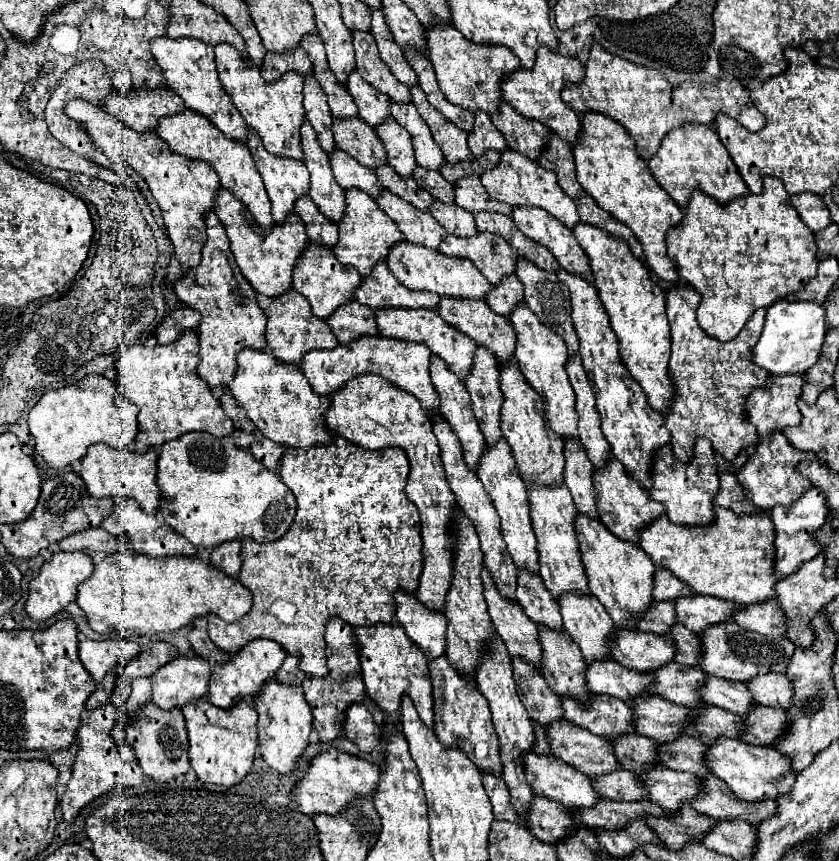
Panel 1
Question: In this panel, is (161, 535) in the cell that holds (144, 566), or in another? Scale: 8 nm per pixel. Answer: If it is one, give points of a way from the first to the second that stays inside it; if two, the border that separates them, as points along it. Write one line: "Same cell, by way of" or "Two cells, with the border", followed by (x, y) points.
Two cells, with the border (127, 549), (136, 551), (137, 553), (143, 555), (151, 556), (152, 558), (171, 558), (174, 556), (194, 557), (201, 555)

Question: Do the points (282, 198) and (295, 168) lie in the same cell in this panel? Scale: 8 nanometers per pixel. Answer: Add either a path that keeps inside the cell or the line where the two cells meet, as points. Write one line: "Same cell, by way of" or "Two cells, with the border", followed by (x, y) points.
Same cell, by way of (272, 189)

